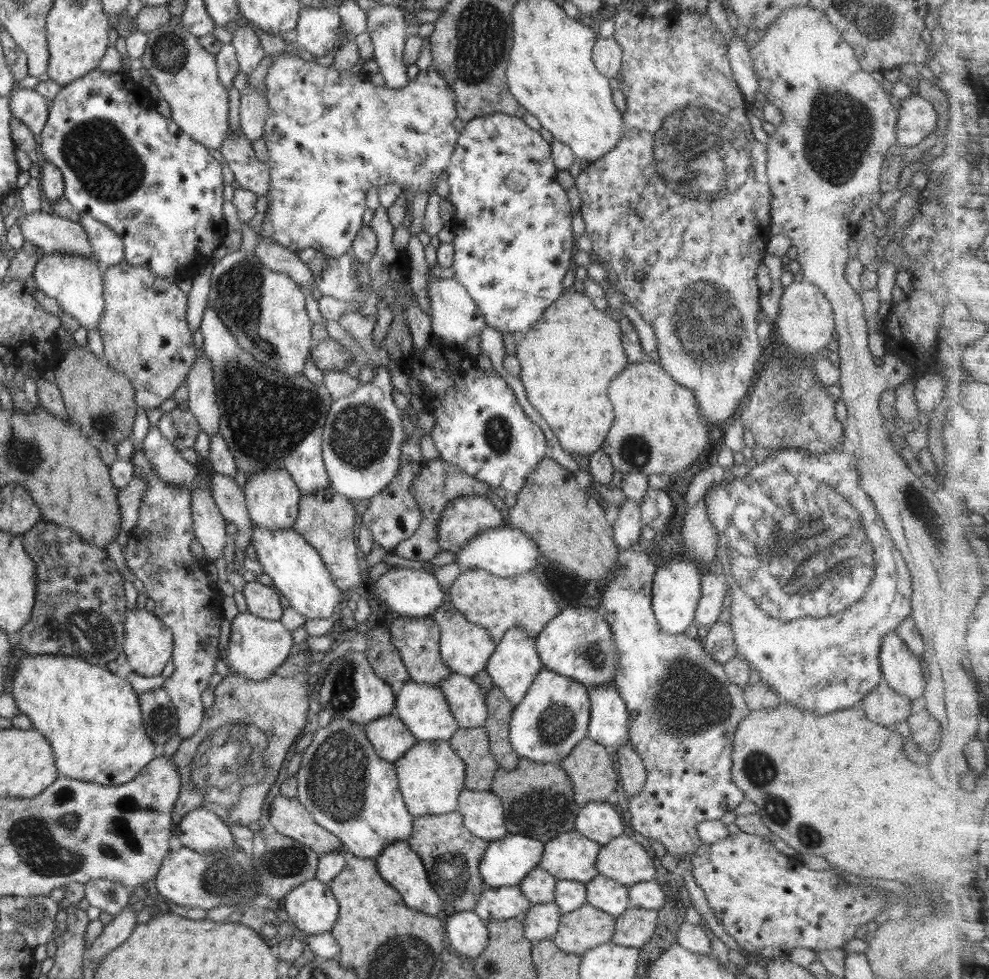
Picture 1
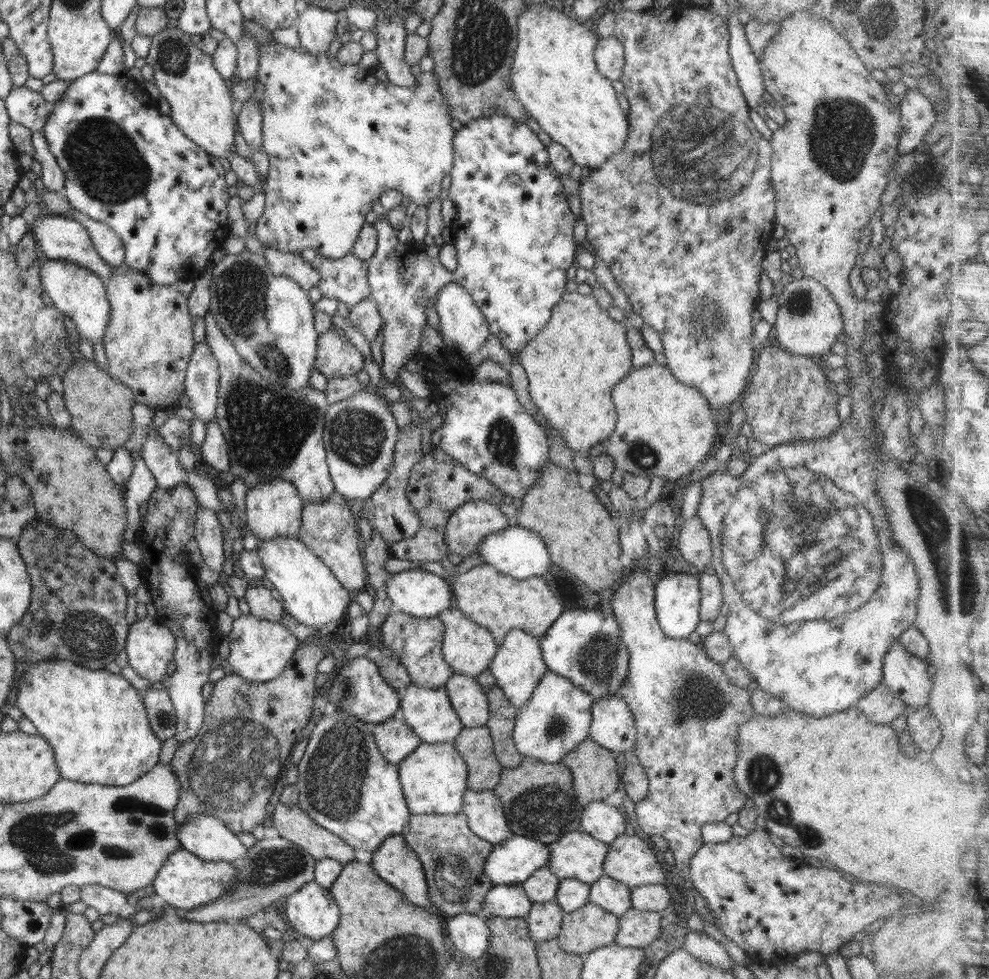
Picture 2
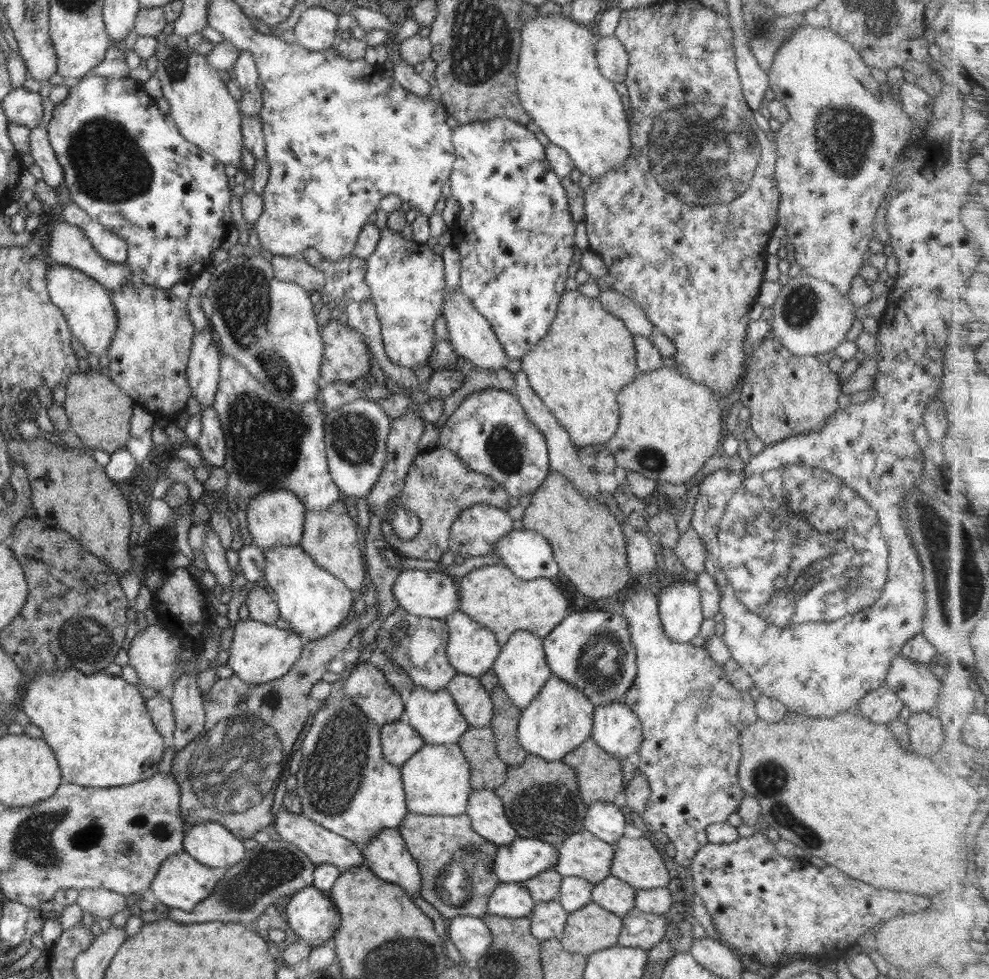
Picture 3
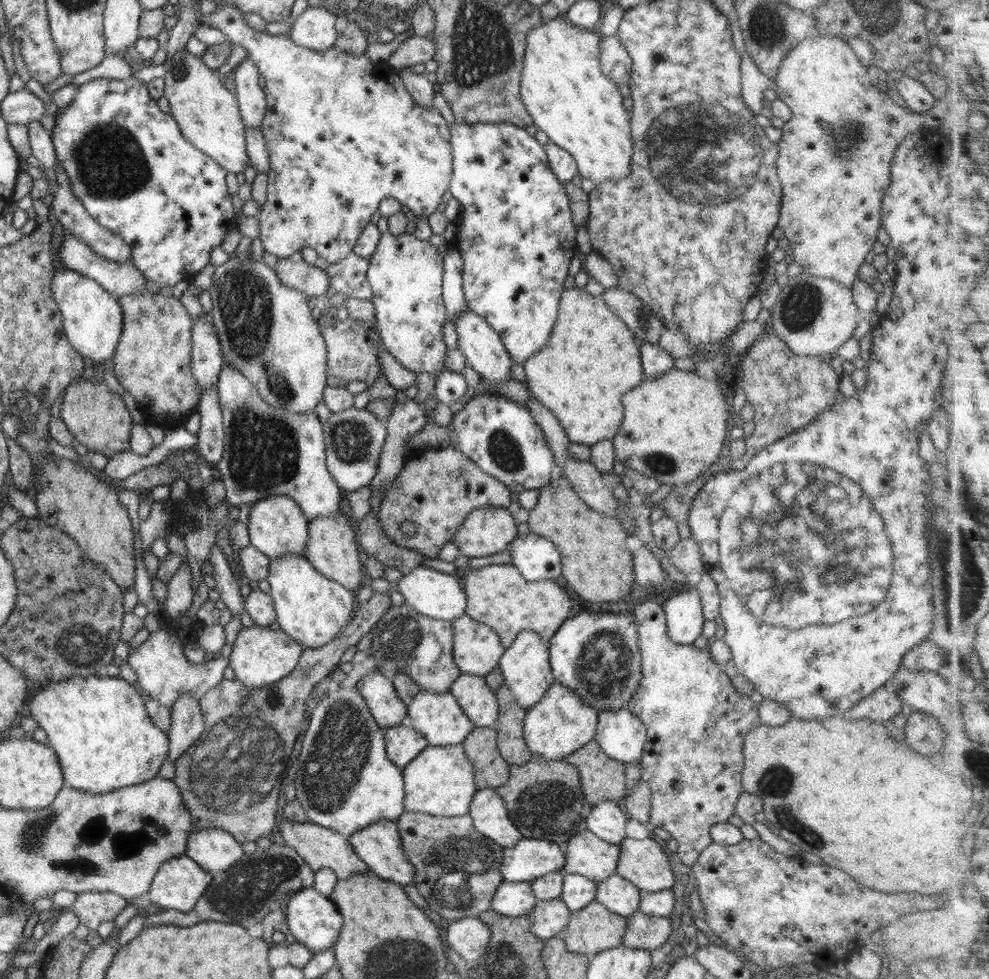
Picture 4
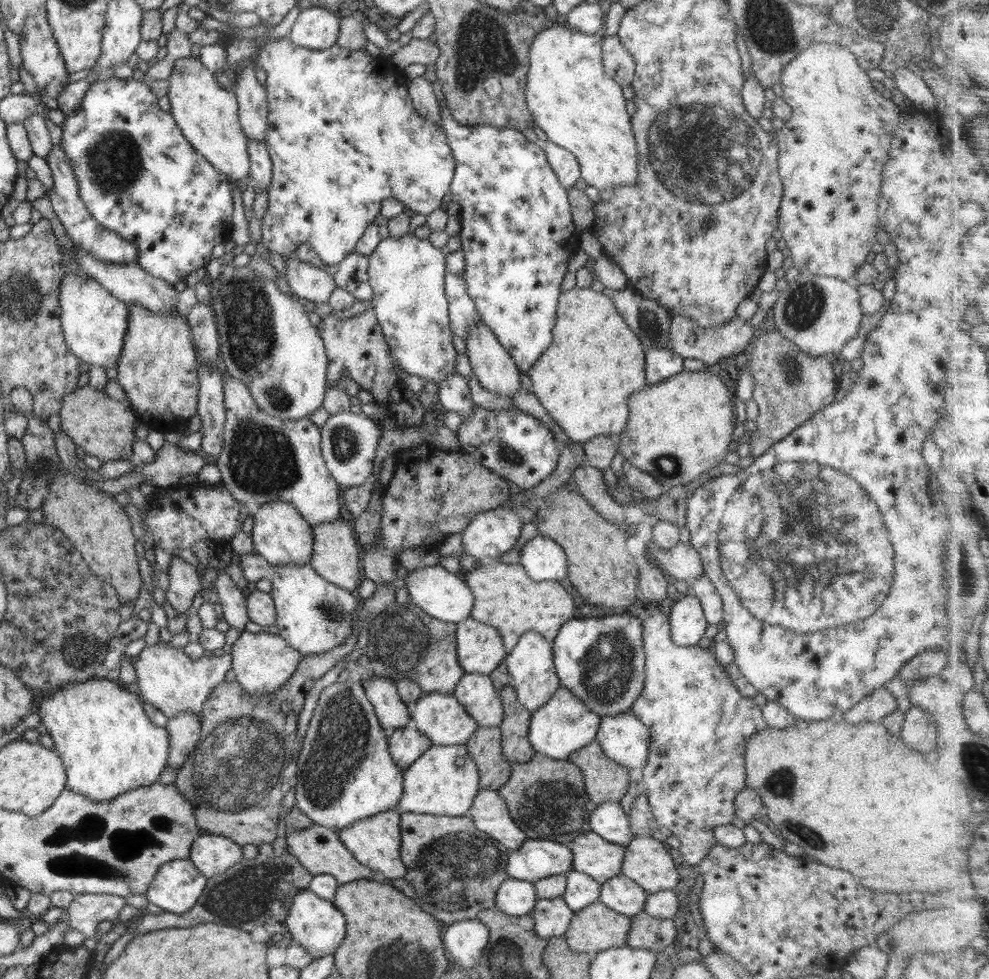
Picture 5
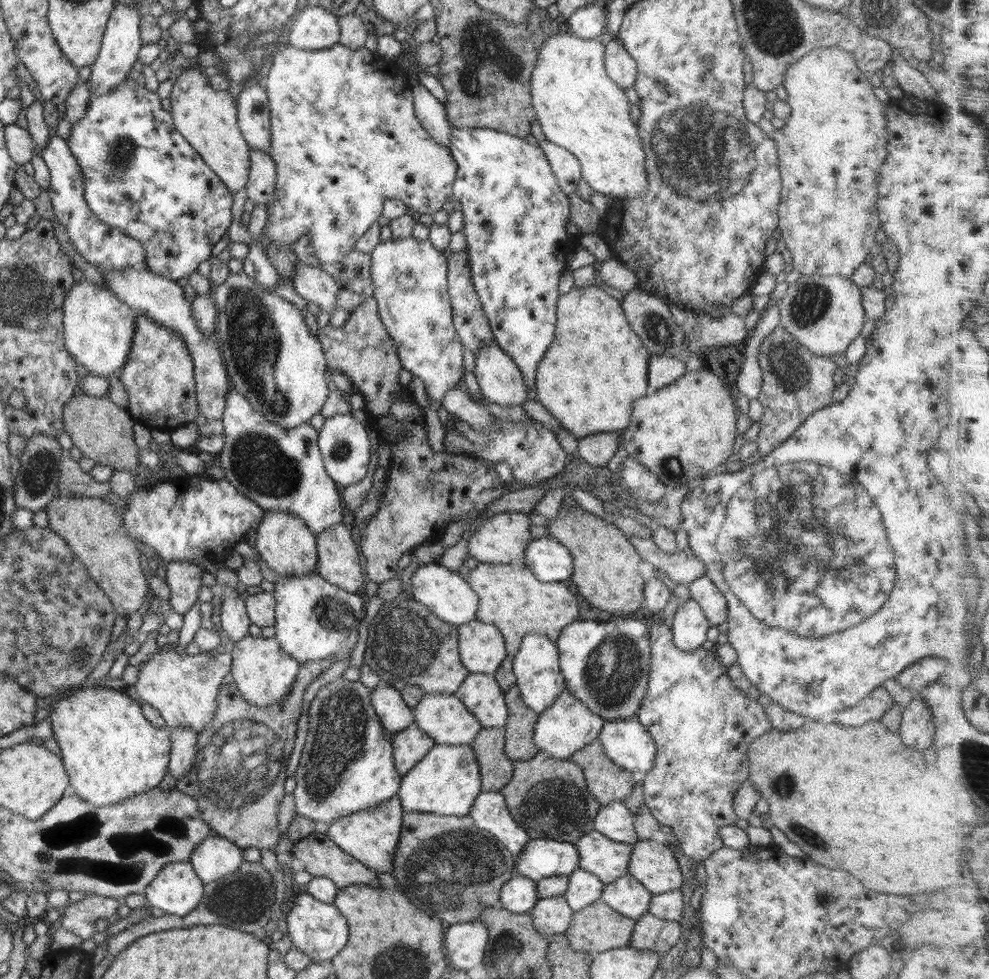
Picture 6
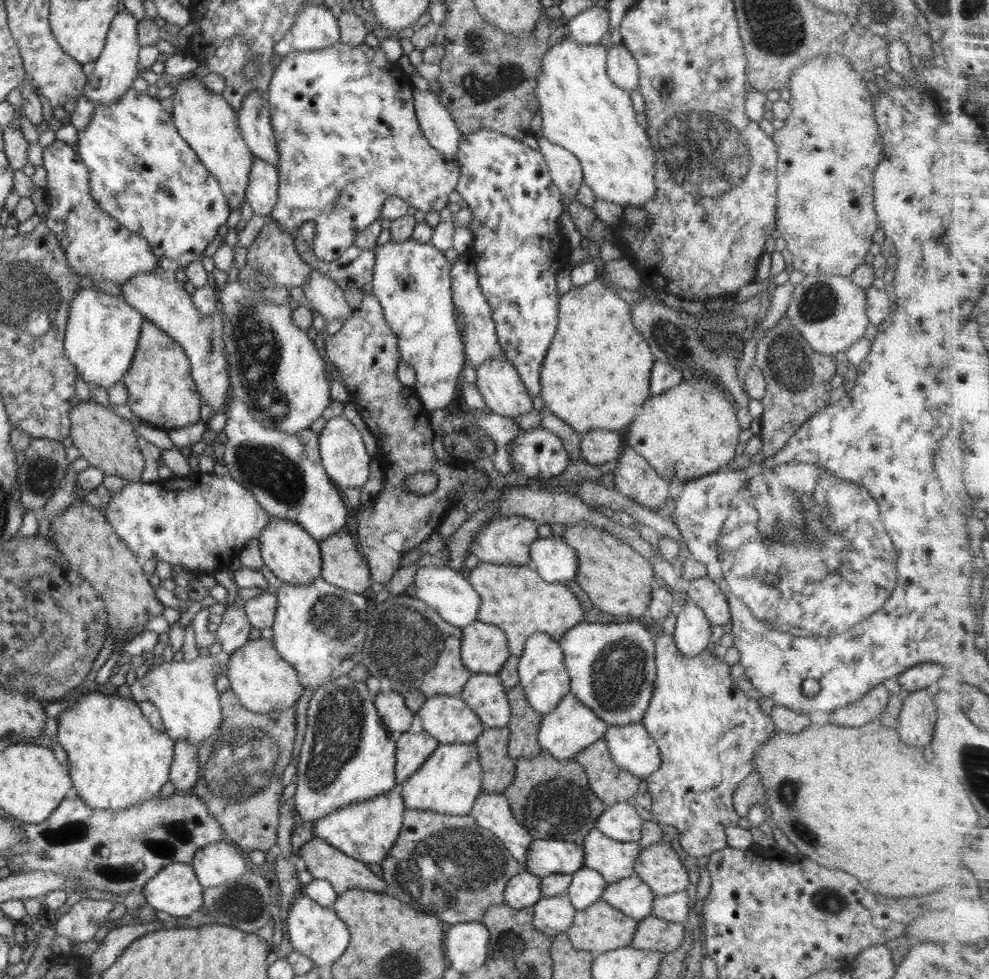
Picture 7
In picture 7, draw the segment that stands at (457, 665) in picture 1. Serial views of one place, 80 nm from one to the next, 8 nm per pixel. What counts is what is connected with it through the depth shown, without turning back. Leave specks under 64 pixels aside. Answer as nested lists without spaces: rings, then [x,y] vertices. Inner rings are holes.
[[[481,621],[464,626],[461,658],[472,673],[496,674],[510,657],[507,638],[498,626]]]

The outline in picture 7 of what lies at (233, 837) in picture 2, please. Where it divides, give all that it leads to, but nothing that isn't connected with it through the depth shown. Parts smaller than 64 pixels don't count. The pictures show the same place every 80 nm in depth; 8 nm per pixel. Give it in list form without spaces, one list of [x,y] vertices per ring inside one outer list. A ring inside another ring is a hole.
[[[229,841],[203,846],[193,858],[191,866],[203,888],[238,880],[251,869],[246,854]]]

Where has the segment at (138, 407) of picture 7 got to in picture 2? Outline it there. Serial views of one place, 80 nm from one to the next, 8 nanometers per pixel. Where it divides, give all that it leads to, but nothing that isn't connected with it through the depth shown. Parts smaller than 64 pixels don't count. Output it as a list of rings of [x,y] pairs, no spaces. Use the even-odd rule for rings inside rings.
[[[125,266],[116,268],[111,279],[105,283],[105,291],[111,310],[102,340],[108,360],[107,373],[130,388],[136,403],[154,410],[175,410],[181,406],[180,396],[186,394],[185,376],[195,347],[192,337],[194,320],[189,313],[187,298],[178,287],[153,283],[150,277]]]

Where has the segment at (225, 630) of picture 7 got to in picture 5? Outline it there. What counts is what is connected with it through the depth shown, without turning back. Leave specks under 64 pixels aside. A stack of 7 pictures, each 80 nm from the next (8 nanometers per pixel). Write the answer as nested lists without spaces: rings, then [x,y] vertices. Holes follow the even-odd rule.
[[[225,570],[220,571],[216,578],[216,594],[222,605],[223,618],[229,628],[236,629],[240,634],[246,631],[246,624],[250,621],[247,612],[246,594],[239,590],[230,575]]]

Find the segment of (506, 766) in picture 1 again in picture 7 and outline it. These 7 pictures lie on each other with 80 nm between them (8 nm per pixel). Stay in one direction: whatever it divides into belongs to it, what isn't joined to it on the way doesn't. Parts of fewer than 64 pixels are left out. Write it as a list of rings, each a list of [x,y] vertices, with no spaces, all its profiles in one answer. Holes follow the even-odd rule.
[[[522,685],[512,687],[506,693],[511,710],[510,730],[507,753],[515,760],[533,759],[541,753],[537,739],[543,714],[536,712],[527,701]]]

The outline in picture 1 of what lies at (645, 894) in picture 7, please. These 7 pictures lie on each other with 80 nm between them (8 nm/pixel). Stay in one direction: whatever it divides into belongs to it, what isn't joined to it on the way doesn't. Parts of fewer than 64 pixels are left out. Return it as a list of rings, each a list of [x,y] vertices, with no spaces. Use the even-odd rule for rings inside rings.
[[[596,875],[585,883],[587,903],[614,917],[619,917],[631,906],[627,886],[616,880]]]

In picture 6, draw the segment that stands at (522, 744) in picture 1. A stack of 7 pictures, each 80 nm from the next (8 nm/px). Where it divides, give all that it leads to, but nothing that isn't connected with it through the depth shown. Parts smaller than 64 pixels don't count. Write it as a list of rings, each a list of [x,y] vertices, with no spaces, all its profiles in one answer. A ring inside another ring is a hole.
[[[564,689],[543,713],[539,713],[539,717],[534,728],[534,744],[540,751],[559,759],[569,759],[577,750],[590,744],[602,732],[605,722],[567,689]]]

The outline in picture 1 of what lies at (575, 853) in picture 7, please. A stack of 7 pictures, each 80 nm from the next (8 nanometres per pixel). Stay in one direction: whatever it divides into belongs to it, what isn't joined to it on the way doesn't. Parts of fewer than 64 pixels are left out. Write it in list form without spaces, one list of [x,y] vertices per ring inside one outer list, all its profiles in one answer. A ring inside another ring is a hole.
[[[508,833],[498,841],[490,841],[480,862],[480,874],[488,888],[518,886],[528,872],[536,869],[544,850],[544,842],[528,835]]]

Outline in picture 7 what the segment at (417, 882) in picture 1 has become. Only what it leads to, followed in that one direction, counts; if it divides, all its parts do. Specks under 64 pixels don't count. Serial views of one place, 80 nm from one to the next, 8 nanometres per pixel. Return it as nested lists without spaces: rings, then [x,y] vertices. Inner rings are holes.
[[[397,784],[386,794],[341,806],[338,810],[312,821],[313,835],[363,864],[380,865],[402,830],[406,809],[401,795],[401,785]]]

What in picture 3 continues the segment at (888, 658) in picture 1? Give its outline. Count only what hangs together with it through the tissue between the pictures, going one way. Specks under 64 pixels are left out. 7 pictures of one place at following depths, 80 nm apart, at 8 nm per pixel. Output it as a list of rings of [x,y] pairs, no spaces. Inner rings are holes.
[[[896,656],[885,676],[885,684],[889,687],[894,694],[908,706],[909,710],[913,712],[928,711],[935,712],[936,703],[938,702],[939,692],[941,689],[940,679],[931,671],[931,669],[918,662],[912,662],[908,658]]]

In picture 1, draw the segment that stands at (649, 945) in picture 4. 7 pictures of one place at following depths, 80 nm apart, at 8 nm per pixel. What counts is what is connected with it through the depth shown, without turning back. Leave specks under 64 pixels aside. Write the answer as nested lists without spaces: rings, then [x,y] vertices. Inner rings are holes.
[[[628,907],[616,918],[611,942],[620,946],[639,949],[655,933],[658,911]]]

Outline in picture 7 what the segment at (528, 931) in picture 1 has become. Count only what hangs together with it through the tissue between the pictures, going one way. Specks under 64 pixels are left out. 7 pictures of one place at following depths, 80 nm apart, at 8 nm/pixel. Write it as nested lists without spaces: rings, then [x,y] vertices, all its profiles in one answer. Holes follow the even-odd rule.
[[[563,892],[553,897],[540,898],[532,911],[536,930],[553,938],[572,926],[577,910],[572,906],[568,893]]]

